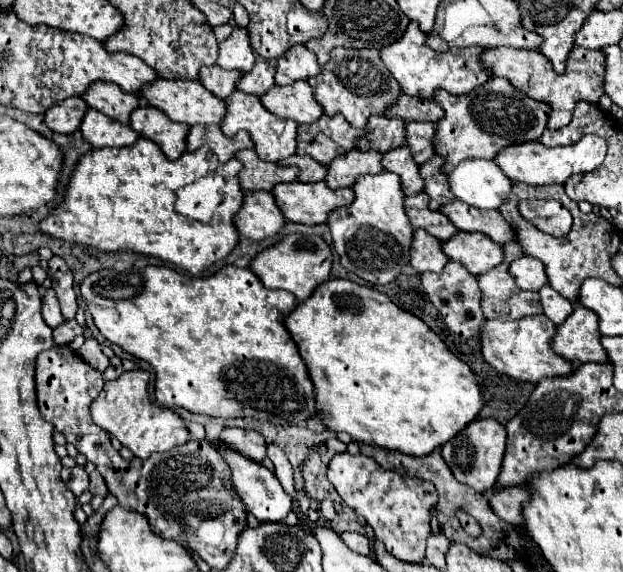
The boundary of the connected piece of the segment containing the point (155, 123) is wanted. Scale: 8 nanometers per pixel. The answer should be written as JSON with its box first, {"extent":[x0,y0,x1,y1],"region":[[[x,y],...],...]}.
{"extent":[131,105,189,159],"region":[[[143,105],[131,113],[131,127],[143,135],[145,139],[155,141],[161,151],[169,159],[179,159],[181,153],[185,153],[185,137],[189,133],[189,125],[171,121],[161,109]]]}

